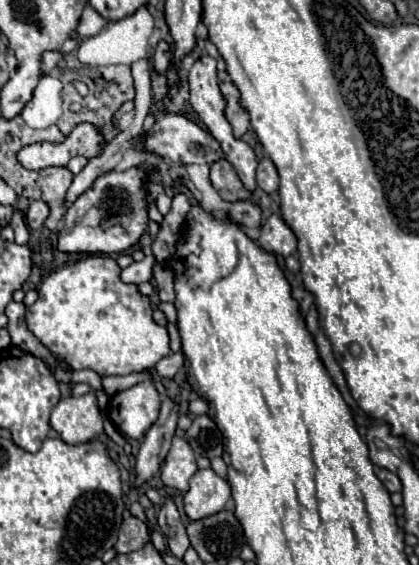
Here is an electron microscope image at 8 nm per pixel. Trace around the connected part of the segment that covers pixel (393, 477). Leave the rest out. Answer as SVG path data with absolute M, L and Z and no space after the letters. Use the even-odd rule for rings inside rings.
M381 468L381 470L377 472L377 476L379 476L379 480L383 482L383 486L385 486L389 492L401 492L401 482L399 482L399 476L397 476L397 474Z

